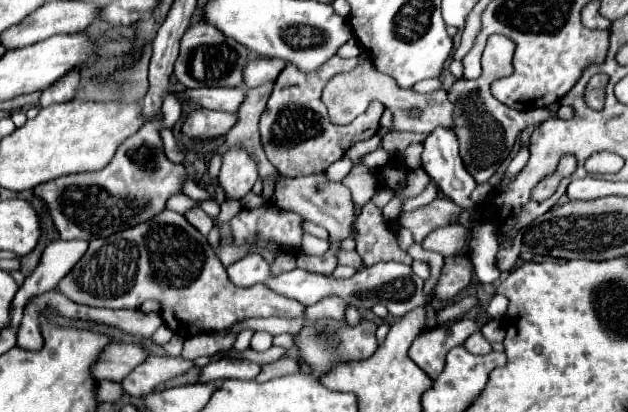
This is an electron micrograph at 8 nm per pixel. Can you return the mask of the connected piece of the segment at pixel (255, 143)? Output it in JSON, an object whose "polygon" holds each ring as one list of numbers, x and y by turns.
{"polygon":[[265,83,257,89,247,89,245,91,245,101,239,105,237,109,237,123,233,125,233,129,227,133,227,147,229,145,243,145,257,161,259,167,259,175,267,177,277,173,271,163,267,161,263,147,261,147,261,137,259,137,259,117,265,111,265,103,271,95,273,83]]}

